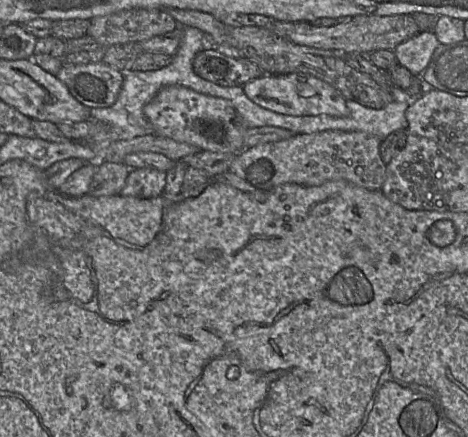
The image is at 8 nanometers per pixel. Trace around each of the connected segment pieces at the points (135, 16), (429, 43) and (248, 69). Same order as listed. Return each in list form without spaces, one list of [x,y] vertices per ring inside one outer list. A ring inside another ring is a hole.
[[[129,9],[94,17],[87,35],[105,47],[129,42],[141,42],[172,32],[177,21],[164,9]]]
[[[422,31],[397,45],[393,52],[398,64],[414,75],[421,75],[438,45],[440,43],[432,31]]]
[[[207,45],[193,60],[193,70],[201,78],[219,86],[243,86],[264,74],[263,70],[244,56],[228,57],[215,46]]]

